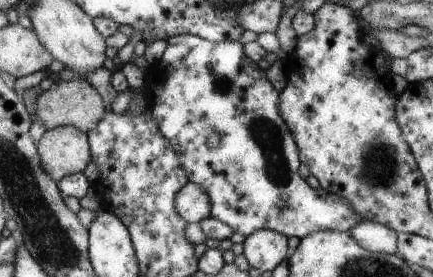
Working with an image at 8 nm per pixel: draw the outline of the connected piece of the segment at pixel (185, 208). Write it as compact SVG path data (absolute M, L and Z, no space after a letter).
M188 182L175 197L176 212L187 223L199 223L211 214L211 199L197 184Z

